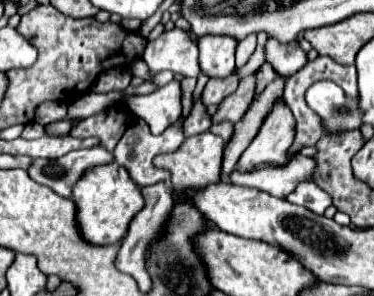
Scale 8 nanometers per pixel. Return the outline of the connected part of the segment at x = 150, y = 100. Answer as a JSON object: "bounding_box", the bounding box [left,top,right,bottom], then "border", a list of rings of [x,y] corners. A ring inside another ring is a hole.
{"bounding_box":[122,80,182,134],"border":[[[176,80],[146,96],[122,94],[122,100],[138,118],[142,118],[150,126],[152,134],[164,132],[182,114],[180,82]]]}

